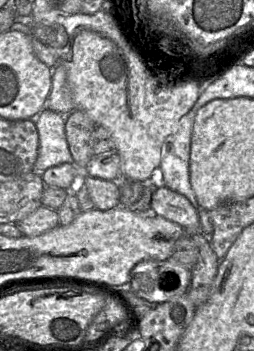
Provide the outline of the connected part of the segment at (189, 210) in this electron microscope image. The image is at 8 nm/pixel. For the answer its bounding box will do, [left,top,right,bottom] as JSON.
[150,186,202,235]

